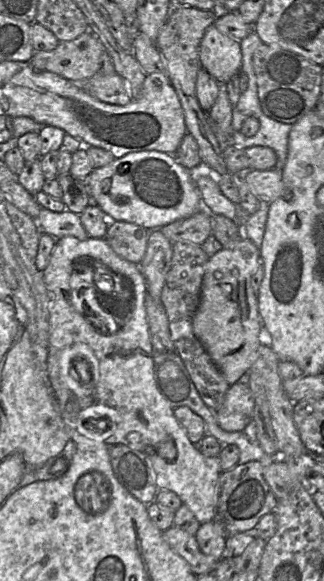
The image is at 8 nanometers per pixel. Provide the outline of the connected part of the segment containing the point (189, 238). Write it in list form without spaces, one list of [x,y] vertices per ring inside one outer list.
[[[203,208],[192,216],[169,223],[159,230],[171,243],[201,245],[212,234],[211,214]]]

